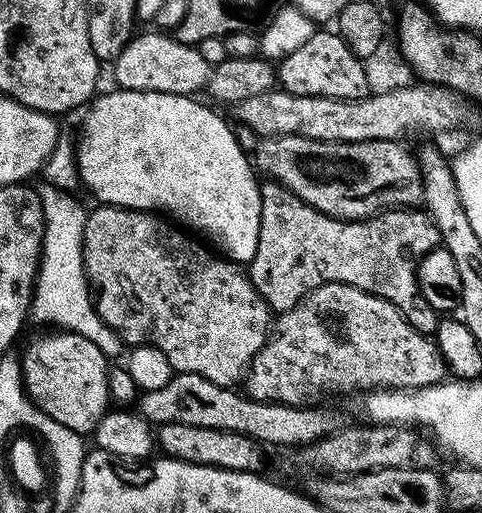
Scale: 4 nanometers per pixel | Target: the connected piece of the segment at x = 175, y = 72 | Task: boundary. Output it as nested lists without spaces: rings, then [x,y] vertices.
[[[150,29],[147,35],[135,34],[112,64],[114,79],[119,88],[124,90],[151,91],[193,96],[194,91],[201,92],[210,80],[211,65],[200,57],[197,46],[182,43],[170,33],[159,33]]]

